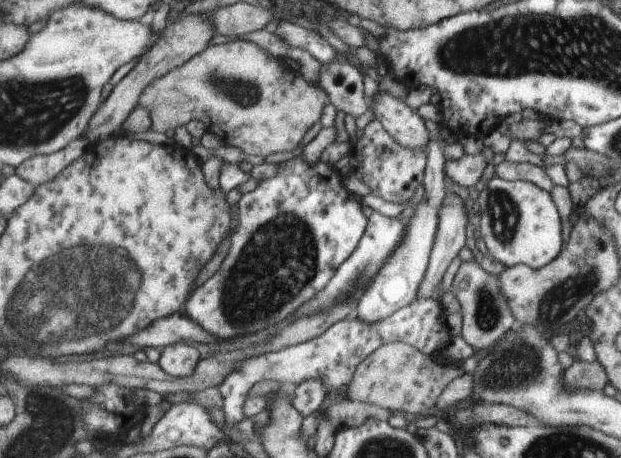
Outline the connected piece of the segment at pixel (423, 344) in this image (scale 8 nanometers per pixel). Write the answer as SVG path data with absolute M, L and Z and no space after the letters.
M414 298L411 303L377 323L363 323L352 314L337 321L331 327L327 327L324 333L317 335L316 338L308 339L299 345L293 345L293 347L285 347L279 351L245 359L237 371L229 373L229 377L225 379L223 385L221 395L225 397L223 407L227 415L225 431L230 433L230 437L232 436L231 425L235 425L243 419L241 407L247 391L262 379L279 383L285 381L285 383L294 385L299 385L307 379L321 379L325 389L339 389L339 387L347 387L352 381L356 367L369 354L375 353L380 346L384 346L386 343L403 342L415 347L423 355L442 353L451 338L446 327L445 314L438 302L432 299Z

